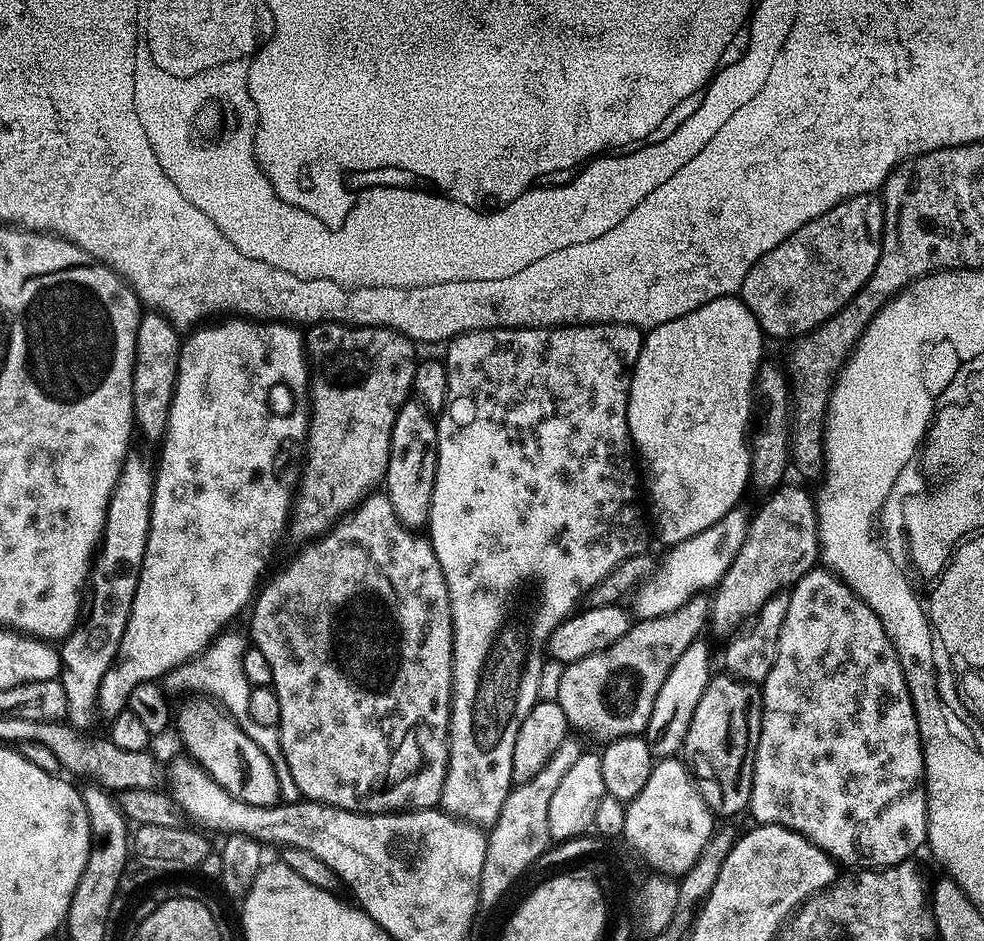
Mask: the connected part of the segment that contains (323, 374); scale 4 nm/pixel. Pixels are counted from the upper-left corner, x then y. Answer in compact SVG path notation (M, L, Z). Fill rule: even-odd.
M325 322L323 324L313 324L303 333L304 346L306 349L306 360L310 365L310 411L308 419L306 421L306 436L308 432L308 457L302 461L302 468L308 471L308 500L304 500L304 504L328 504L328 508L342 508L346 512L355 509L359 505L360 501L365 496L369 495L373 491L372 488L376 483L378 485L385 479L387 474L388 461L384 459L384 452L390 454L391 452L391 432L394 430L395 419L398 418L400 407L410 400L410 393L412 392L412 383L414 382L414 374L417 366L416 348L417 345L413 341L409 340L408 337L403 336L401 332L395 332L393 328L370 328L367 326L353 326L351 324L341 324L339 322Z

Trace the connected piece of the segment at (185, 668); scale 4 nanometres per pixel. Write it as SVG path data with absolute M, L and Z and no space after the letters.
M232 631L221 633L199 656L173 669L168 682L182 690L192 690L196 692L194 694L213 698L243 730L249 723L250 694L252 693L252 685L246 678L241 660L248 642L245 635L243 638L242 635Z

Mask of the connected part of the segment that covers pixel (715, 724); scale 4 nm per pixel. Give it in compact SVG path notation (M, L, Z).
M731 674L723 675L713 675L709 679L704 693L698 698L698 704L694 706L694 714L686 723L688 733L684 736L684 752L688 755L687 763L690 765L691 771L697 777L700 775L704 780L713 780L724 791L725 798L732 800L736 796L735 788L742 784L742 774L734 774L734 764L730 764L730 766L726 766L726 764L746 761L743 758L722 760L728 752L724 748L724 744L732 742L728 738L734 738L736 734L738 734L736 740L750 738L750 722L742 722L742 714L750 714L748 699L751 698L753 689L745 681L739 680Z

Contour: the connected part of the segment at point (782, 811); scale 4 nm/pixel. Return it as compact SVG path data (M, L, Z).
M817 566L812 571L807 572L801 580L791 585L788 605L786 606L786 614L784 621L780 627L778 634L778 650L774 658L774 666L770 670L770 674L762 681L762 689L764 688L764 713L760 716L760 733L754 736L754 755L750 760L750 772L752 768L752 816L757 825L762 824L780 824L783 828L789 828L791 832L799 832L810 843L818 845L833 861L839 862L841 865L847 866L852 870L859 869L879 869L889 868L892 865L900 864L909 858L915 857L914 854L921 847L925 847L928 838L928 799L923 793L922 781L924 779L924 749L920 747L920 732L918 731L918 722L916 721L916 711L912 705L912 696L908 692L908 683L904 680L904 671L896 657L894 646L890 642L890 638L886 634L886 630L882 626L882 622L878 618L878 614L874 614L874 610L870 610L870 606L857 593L851 592L845 586L839 575L833 574L823 567Z

